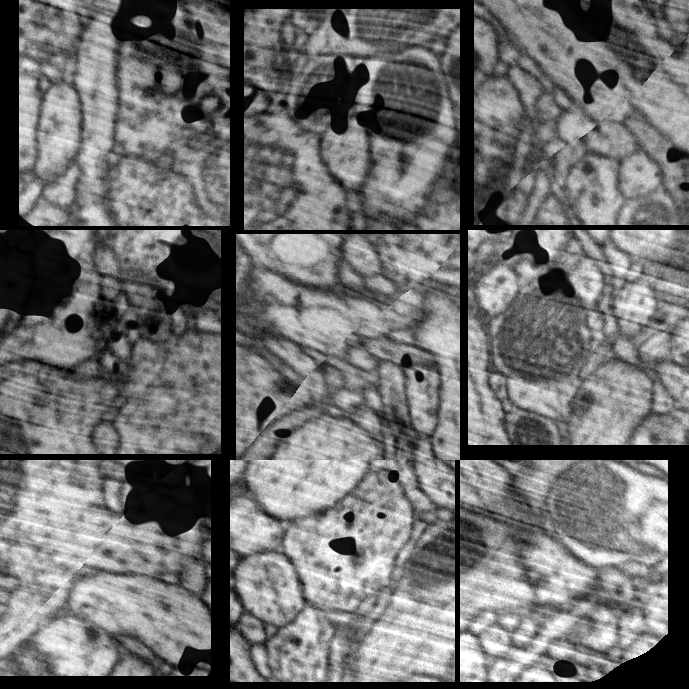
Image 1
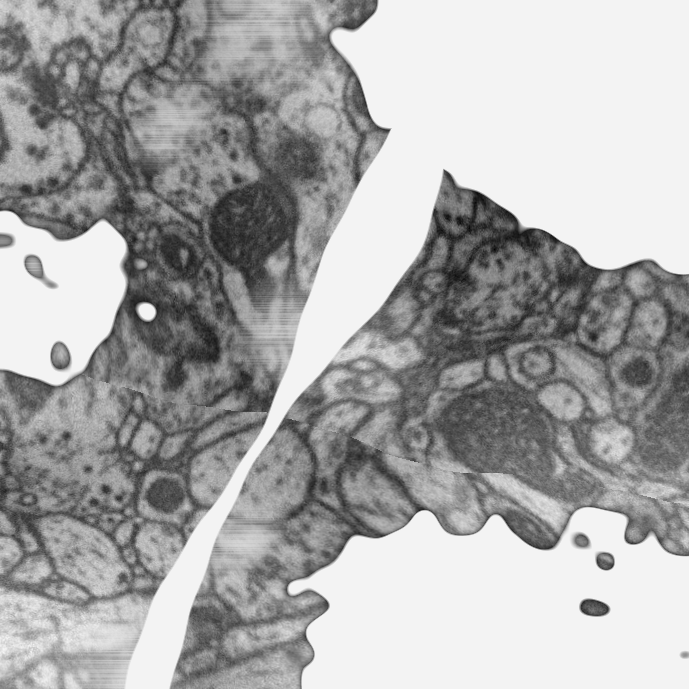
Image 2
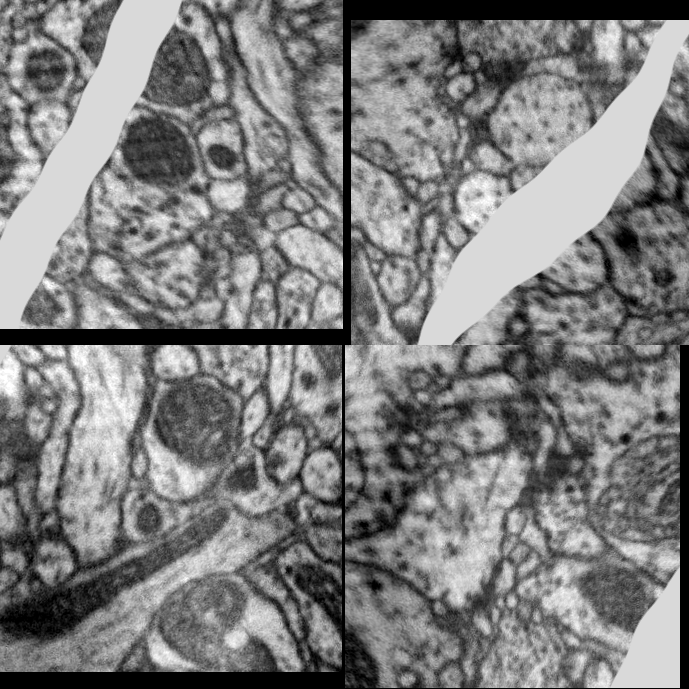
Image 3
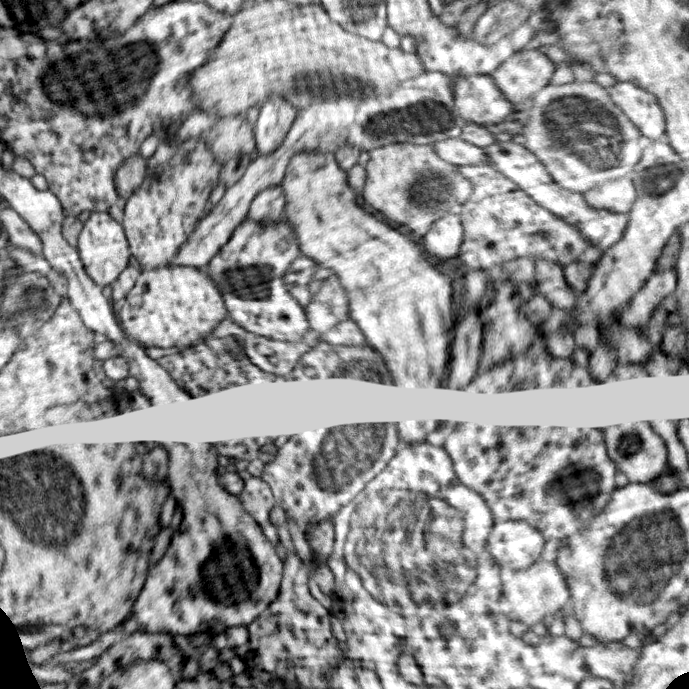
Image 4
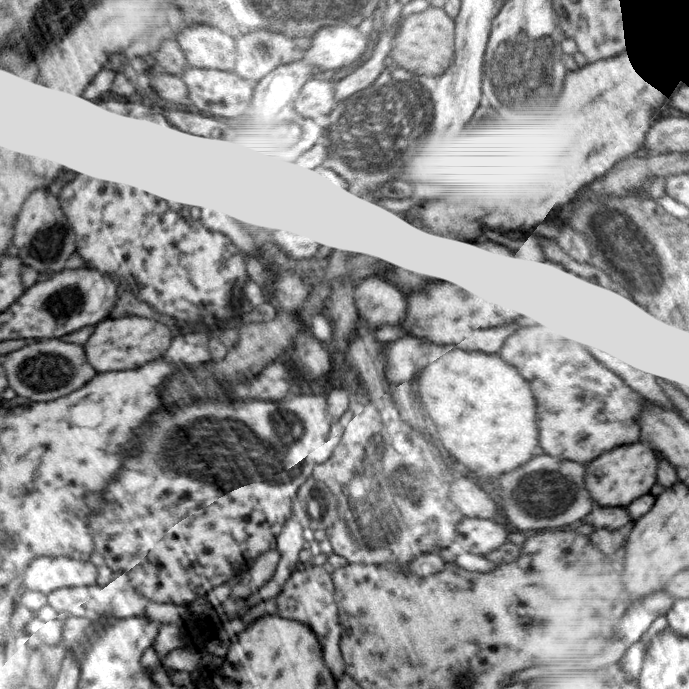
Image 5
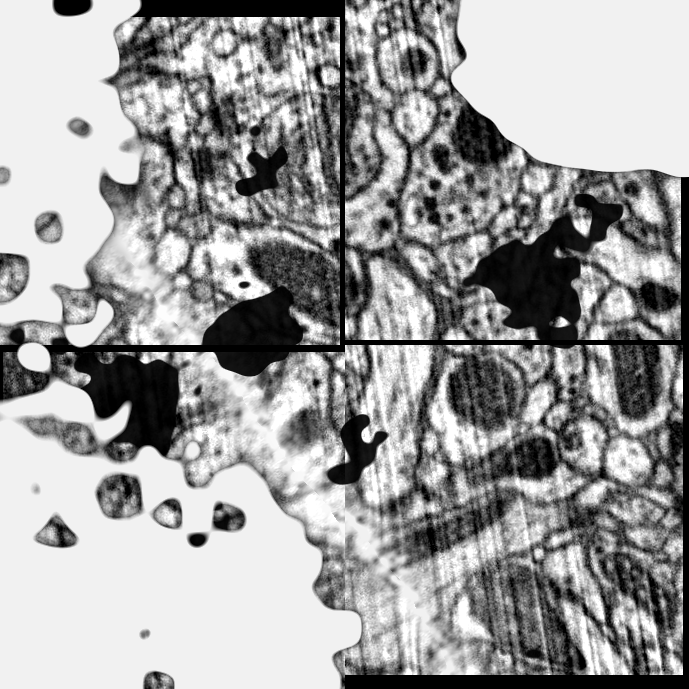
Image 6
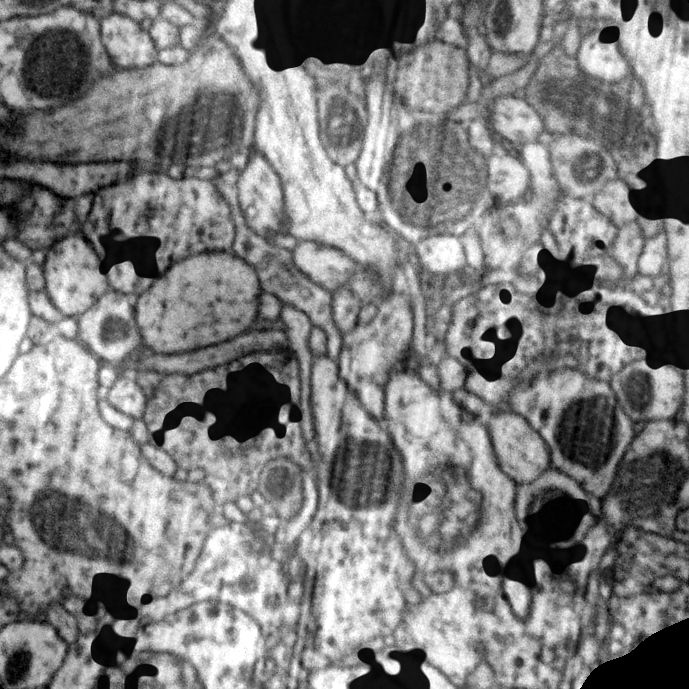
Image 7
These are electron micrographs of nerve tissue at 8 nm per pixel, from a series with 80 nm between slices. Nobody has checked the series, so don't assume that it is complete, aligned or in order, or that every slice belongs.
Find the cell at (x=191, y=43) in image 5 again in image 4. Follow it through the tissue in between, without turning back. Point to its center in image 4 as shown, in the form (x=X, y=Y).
(x=617, y=194)

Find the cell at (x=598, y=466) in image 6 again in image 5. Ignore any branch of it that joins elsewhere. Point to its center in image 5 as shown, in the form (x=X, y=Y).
(x=336, y=46)

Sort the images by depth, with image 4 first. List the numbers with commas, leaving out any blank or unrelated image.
4, 6, 3, 1, 7, 2, 5

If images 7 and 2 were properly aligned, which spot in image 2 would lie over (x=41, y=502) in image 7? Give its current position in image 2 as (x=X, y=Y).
(x=24, y=405)

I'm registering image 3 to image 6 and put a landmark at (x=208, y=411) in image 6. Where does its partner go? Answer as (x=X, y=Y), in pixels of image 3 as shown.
(x=521, y=65)

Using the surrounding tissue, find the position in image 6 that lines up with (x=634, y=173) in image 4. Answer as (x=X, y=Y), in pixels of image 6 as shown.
(x=642, y=318)

